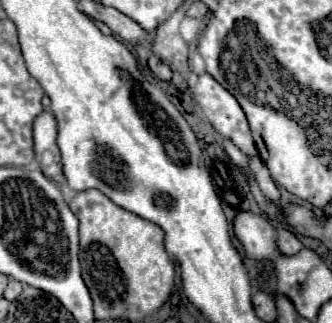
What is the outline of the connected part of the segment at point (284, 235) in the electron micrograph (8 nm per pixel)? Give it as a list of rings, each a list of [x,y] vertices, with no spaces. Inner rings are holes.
[[[280,228],[280,230],[278,230],[276,242],[278,242],[280,252],[290,254],[290,256],[292,256],[292,254],[298,254],[298,252],[302,250],[302,242],[300,242],[298,236],[296,236],[292,230],[288,230],[288,228]]]

